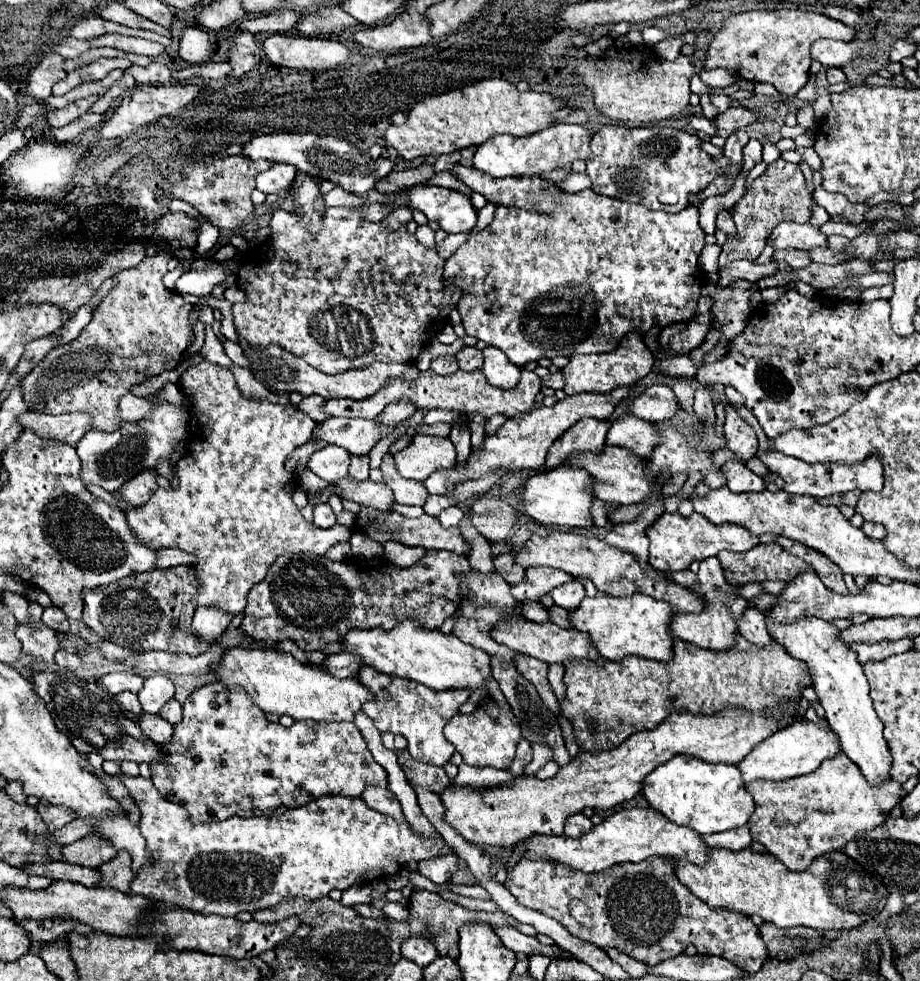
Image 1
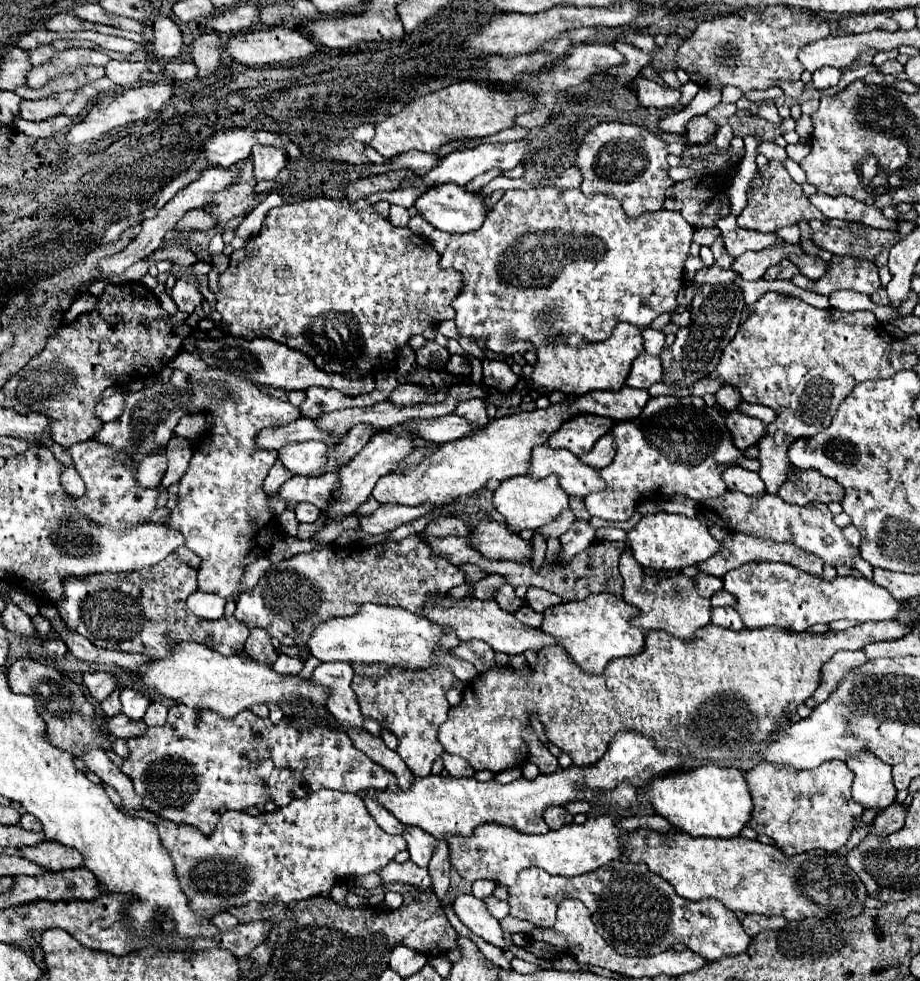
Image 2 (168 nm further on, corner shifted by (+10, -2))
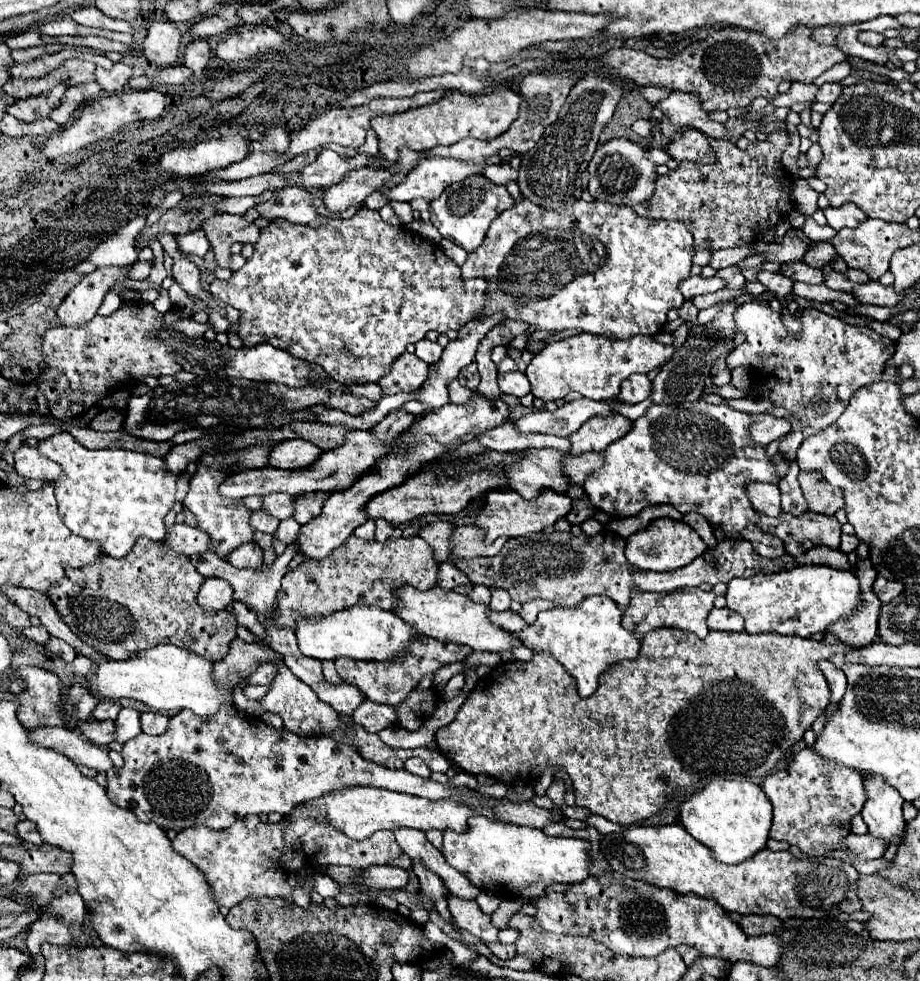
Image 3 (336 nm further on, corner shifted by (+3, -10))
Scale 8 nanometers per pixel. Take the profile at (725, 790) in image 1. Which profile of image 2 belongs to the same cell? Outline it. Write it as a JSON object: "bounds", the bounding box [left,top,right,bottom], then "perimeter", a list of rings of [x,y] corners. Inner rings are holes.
{"bounds":[646,765,754,837],"perimeter":[[[704,765],[694,769],[692,773],[656,777],[646,795],[658,815],[692,837],[738,837],[740,831],[750,823],[754,811],[748,783],[734,767],[724,769],[716,765]]]}

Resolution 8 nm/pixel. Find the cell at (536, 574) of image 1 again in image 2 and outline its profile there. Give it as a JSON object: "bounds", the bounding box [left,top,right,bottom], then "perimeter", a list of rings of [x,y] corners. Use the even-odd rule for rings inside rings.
{"bounds":[474,575,506,599],"perimeter":[[[486,575],[484,579],[480,579],[480,581],[474,583],[474,597],[486,599],[486,593],[488,593],[488,597],[492,599],[494,593],[496,593],[496,589],[498,589],[500,585],[504,585],[504,583],[506,583],[506,581],[502,581],[500,575]]]}

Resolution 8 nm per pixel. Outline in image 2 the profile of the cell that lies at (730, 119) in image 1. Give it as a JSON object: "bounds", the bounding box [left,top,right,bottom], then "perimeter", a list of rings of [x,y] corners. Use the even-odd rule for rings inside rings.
{"bounds":[684,115,716,145],"perimeter":[[[700,115],[700,117],[694,117],[688,121],[684,139],[688,145],[702,145],[702,143],[712,141],[714,131],[716,131],[716,123],[710,117]]]}

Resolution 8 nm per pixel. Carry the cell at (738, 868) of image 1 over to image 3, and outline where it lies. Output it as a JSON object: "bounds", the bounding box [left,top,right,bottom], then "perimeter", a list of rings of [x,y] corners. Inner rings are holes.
{"bounds":[601,823,861,921],"perimeter":[[[677,823],[661,827],[631,825],[621,833],[605,835],[601,839],[601,853],[613,871],[673,889],[681,895],[695,893],[713,899],[729,913],[775,915],[785,921],[793,917],[807,919],[861,911],[861,901],[857,899],[859,873],[849,861],[831,857],[797,859],[789,851],[763,849],[743,863],[725,865],[713,859],[713,853]]]}

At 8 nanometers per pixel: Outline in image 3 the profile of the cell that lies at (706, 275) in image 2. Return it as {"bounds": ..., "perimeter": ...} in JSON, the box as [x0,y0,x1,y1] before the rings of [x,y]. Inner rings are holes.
{"bounds":[681,277,725,299],"perimeter":[[[689,277],[681,283],[681,293],[685,299],[695,297],[695,295],[705,295],[705,293],[715,293],[719,289],[725,287],[725,281],[719,277],[711,277],[711,279],[703,279],[699,277]]]}

